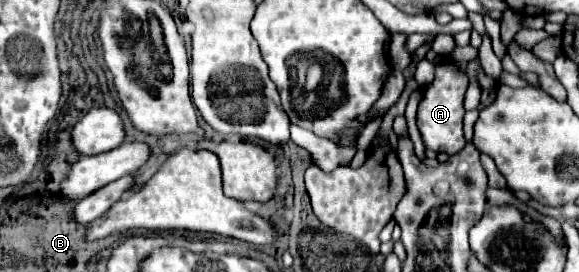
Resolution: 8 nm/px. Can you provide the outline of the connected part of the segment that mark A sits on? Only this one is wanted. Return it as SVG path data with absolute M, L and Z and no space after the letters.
M435 66L435 80L433 84L425 90L423 100L417 110L417 126L423 136L425 148L433 152L445 152L445 154L455 154L465 146L463 138L463 96L469 86L469 78L463 76L461 72L455 72L451 66Z

